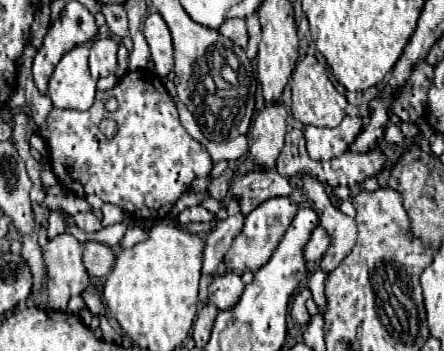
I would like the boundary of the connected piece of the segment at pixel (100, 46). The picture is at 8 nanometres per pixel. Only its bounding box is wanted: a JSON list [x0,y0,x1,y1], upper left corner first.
[90,38,118,80]

